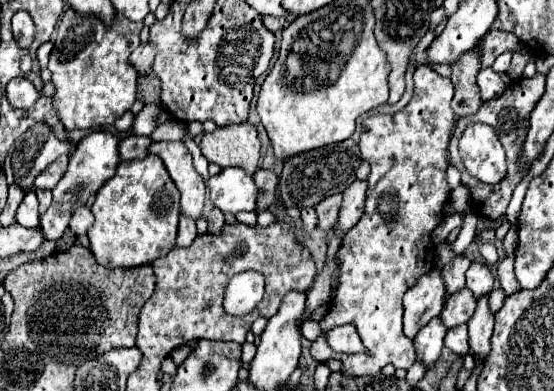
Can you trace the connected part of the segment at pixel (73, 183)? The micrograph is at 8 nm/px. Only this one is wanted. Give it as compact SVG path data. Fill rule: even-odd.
M105 130L105 132L93 132L79 142L75 154L71 154L71 158L69 158L69 166L67 166L67 172L65 172L63 180L53 188L53 204L41 216L41 222L39 222L47 240L59 240L69 226L69 218L71 218L73 210L87 204L89 196L95 194L109 178L113 178L115 168L121 162L119 150L117 150L121 140L123 140L121 136Z

